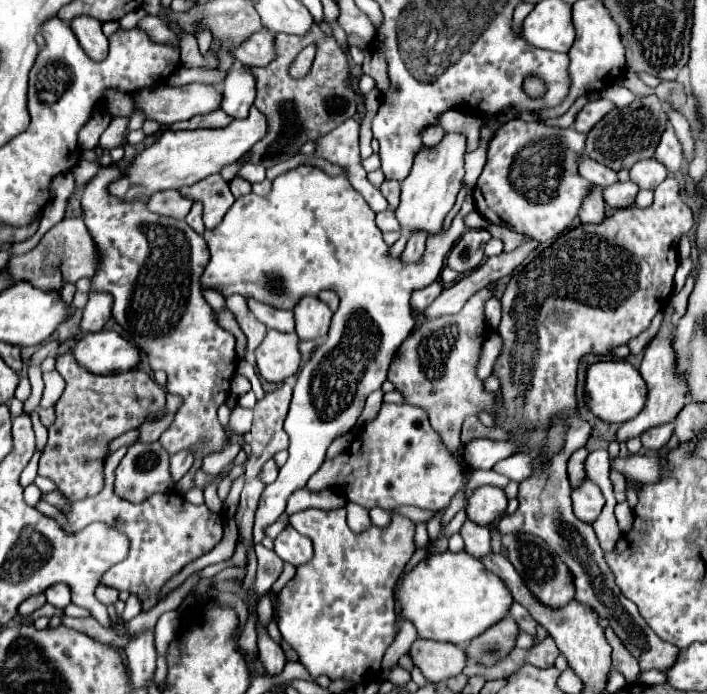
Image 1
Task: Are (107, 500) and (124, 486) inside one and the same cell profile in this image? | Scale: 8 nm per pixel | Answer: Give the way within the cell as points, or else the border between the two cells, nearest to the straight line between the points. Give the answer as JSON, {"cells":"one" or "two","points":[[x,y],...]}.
{"cells":"two","points":[[127,447],[126,455],[122,458],[115,471],[114,492],[120,498],[126,499],[128,502],[140,503],[151,498],[154,494],[174,490]]}

